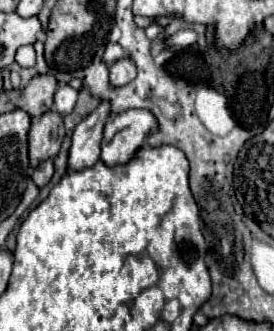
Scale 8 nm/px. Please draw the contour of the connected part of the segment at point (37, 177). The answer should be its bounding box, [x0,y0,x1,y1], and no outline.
[32,160,54,188]

